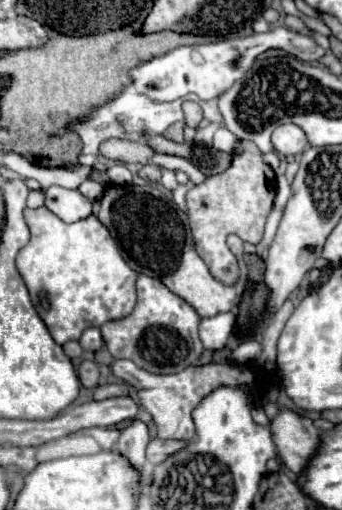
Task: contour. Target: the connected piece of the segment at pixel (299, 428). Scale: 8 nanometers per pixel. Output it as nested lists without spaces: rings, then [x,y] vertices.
[[[279,407],[269,427],[279,457],[293,473],[299,473],[317,451],[321,431],[313,427],[311,419],[301,417],[285,407]]]

